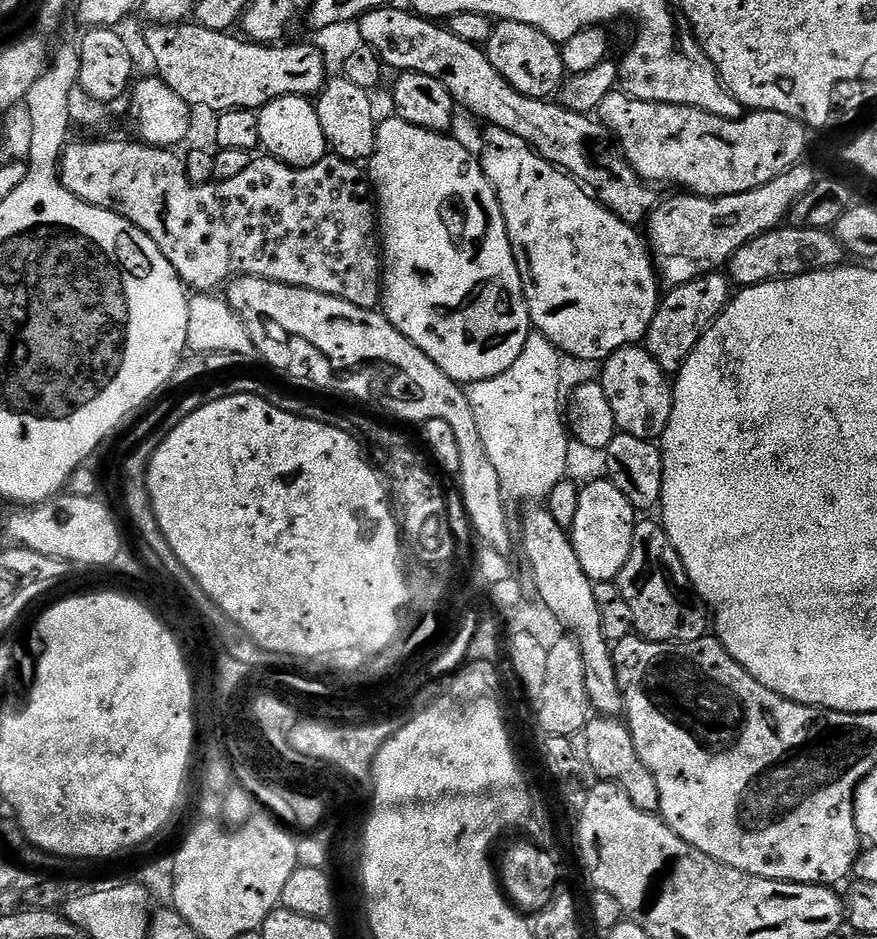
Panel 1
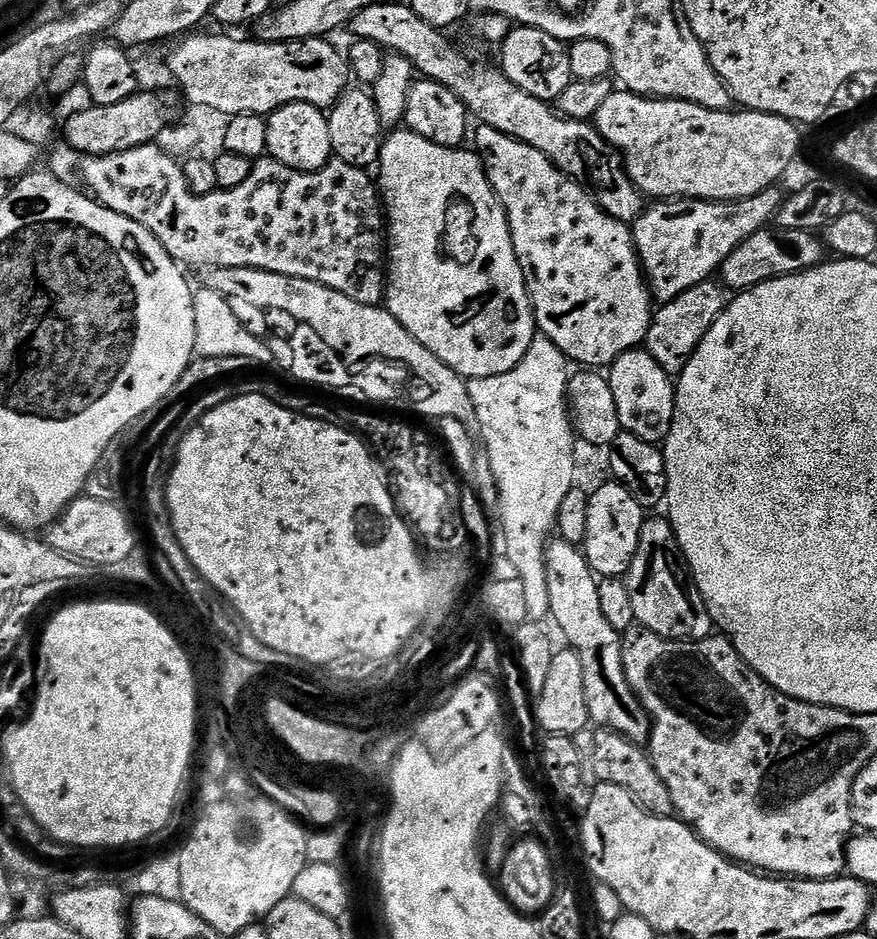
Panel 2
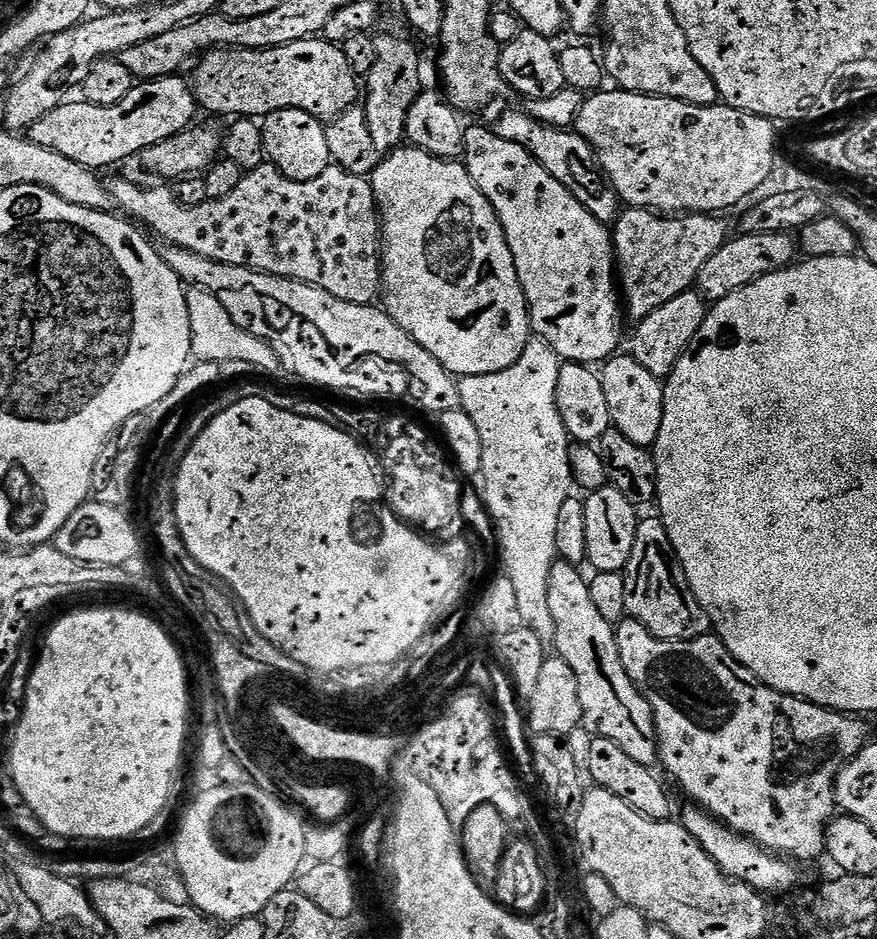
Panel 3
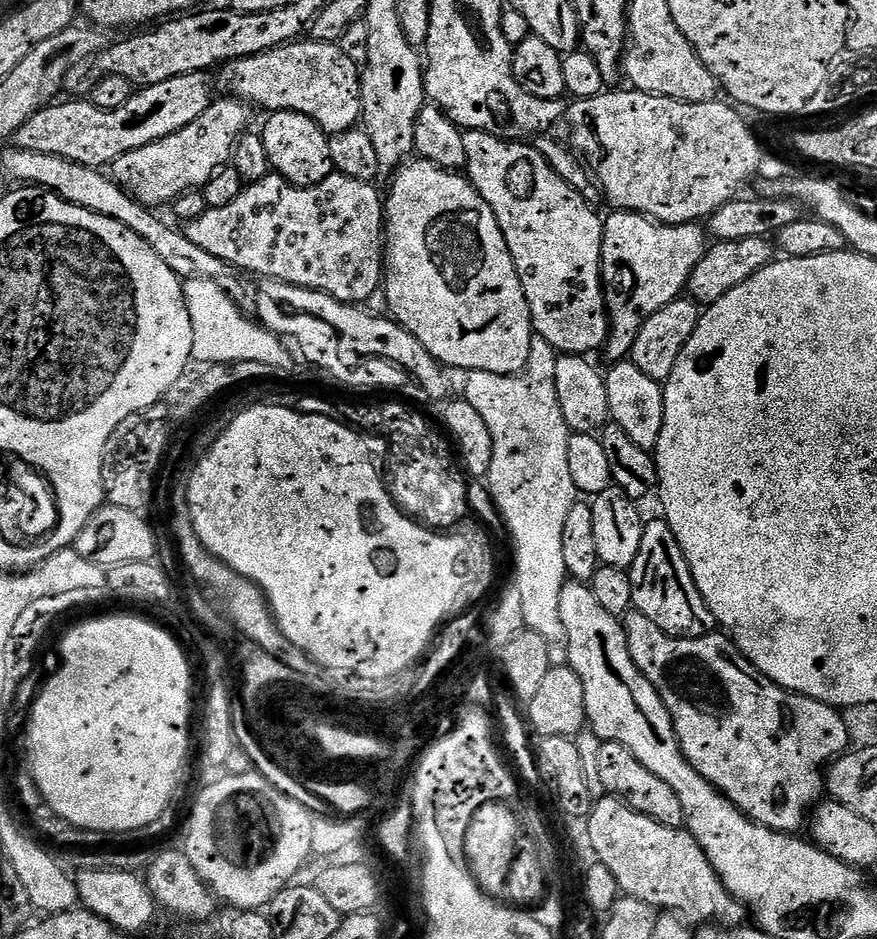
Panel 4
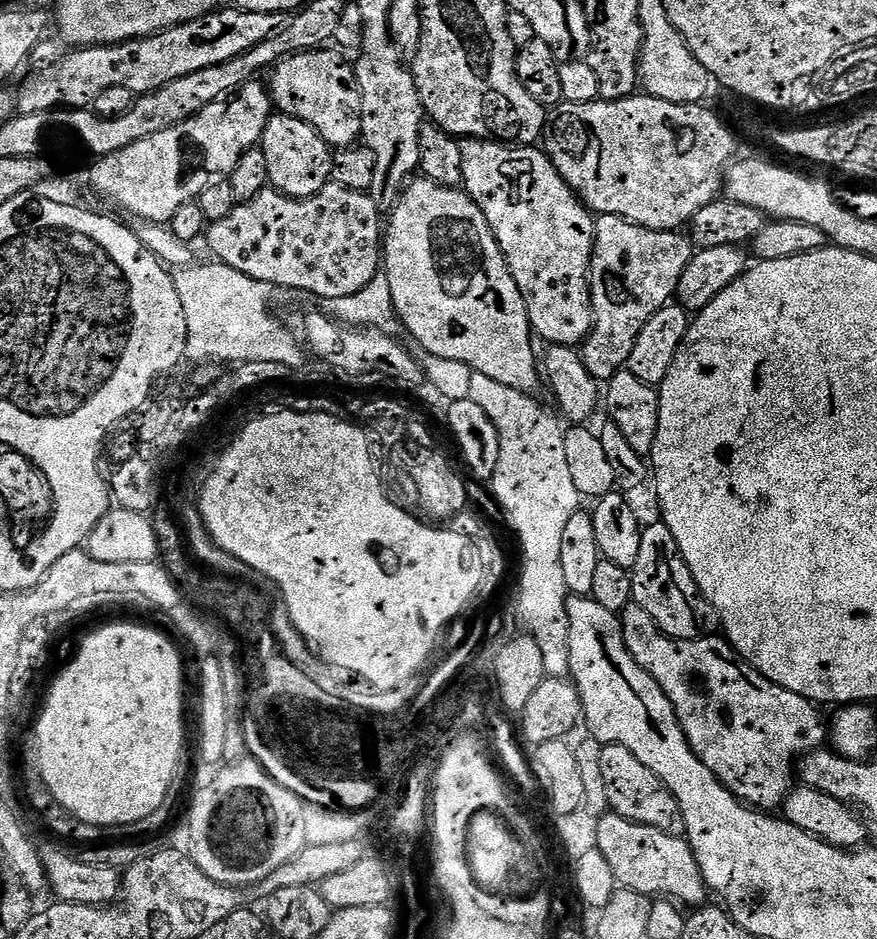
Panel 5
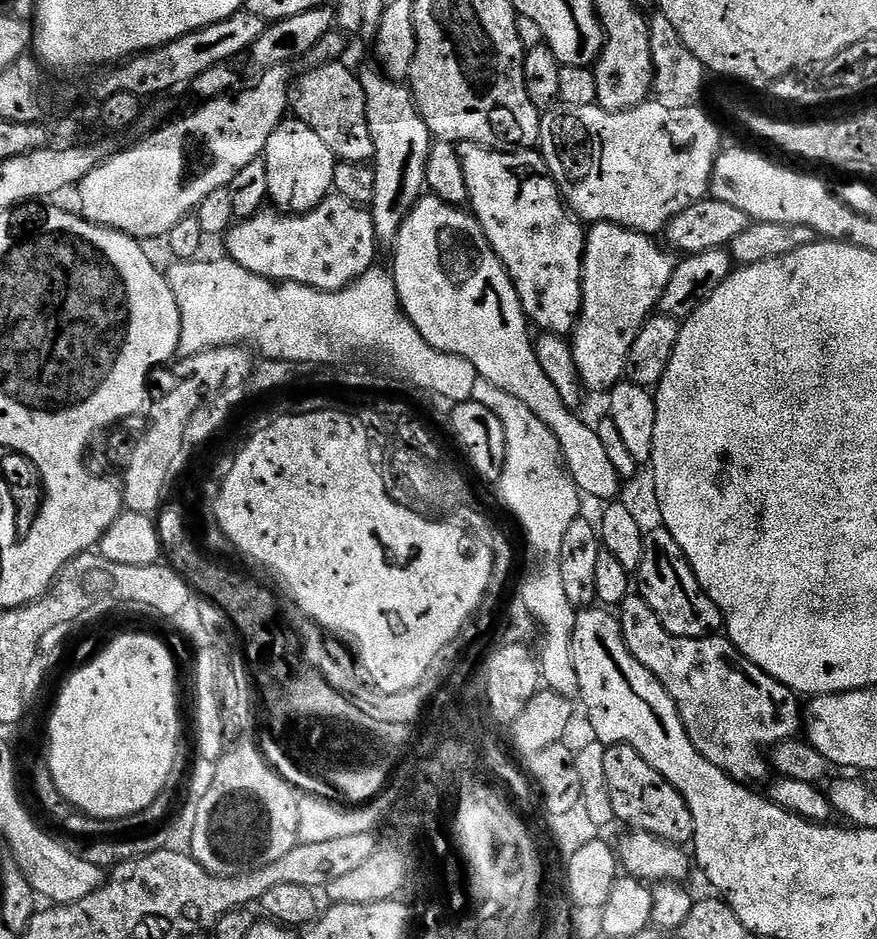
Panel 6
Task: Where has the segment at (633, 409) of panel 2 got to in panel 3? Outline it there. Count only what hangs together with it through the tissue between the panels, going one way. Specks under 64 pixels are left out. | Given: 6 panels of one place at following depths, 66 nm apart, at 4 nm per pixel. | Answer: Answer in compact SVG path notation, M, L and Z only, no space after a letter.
M617 354L603 365L600 380L605 387L606 401L615 431L626 434L626 438L630 438L638 446L651 449L662 430L664 418L664 384L661 377L650 374L650 370L646 370L646 366L642 366L642 362L638 362L631 354Z

